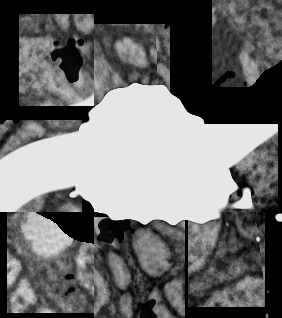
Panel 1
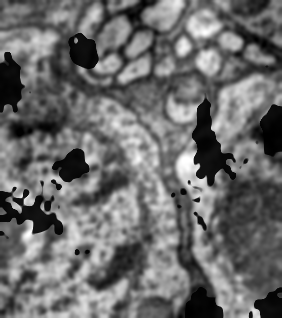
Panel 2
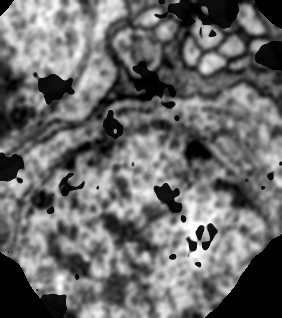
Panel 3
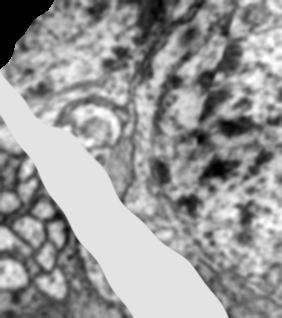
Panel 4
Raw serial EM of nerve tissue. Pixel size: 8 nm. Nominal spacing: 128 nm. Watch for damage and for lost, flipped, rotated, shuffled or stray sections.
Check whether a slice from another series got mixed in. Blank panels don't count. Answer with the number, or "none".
none

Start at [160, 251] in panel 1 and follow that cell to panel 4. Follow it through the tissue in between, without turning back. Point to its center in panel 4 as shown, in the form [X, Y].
[3, 239]

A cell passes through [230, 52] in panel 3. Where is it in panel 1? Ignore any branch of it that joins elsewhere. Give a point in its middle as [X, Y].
[173, 290]

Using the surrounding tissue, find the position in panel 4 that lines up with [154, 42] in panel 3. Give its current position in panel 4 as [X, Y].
[90, 143]

